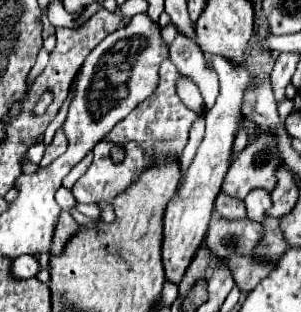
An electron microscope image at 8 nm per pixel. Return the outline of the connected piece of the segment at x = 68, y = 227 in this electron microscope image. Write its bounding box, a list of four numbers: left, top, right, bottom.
[51,211,81,255]

